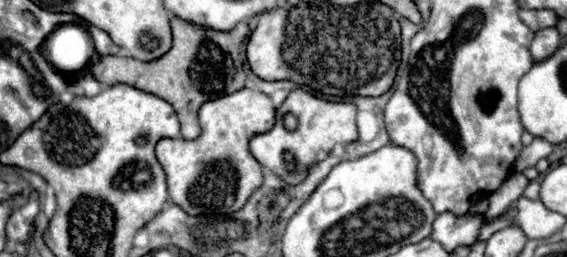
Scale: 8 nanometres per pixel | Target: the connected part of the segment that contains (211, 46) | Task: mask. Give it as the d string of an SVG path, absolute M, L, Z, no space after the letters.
M178 16L172 18L172 48L152 60L154 64L144 64L136 58L122 58L122 56L102 56L98 62L92 64L92 74L106 86L124 82L144 92L156 94L162 100L168 100L180 118L182 138L194 140L200 136L198 124L198 108L212 98L220 98L232 94L246 84L246 72L240 60L242 42L248 38L250 30L246 22L240 22L232 28L232 32L216 32L212 28L200 28L196 24L188 24Z

